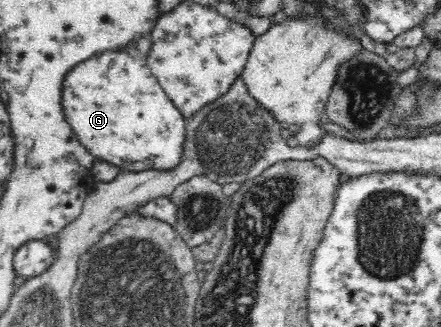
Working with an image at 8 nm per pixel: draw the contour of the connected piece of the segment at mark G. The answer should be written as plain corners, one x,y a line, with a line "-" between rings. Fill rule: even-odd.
107,51
82,61
64,84
62,105
66,121
98,161
114,165
120,172
168,171
179,165
186,140
184,114
169,100
152,75
145,58
127,51

